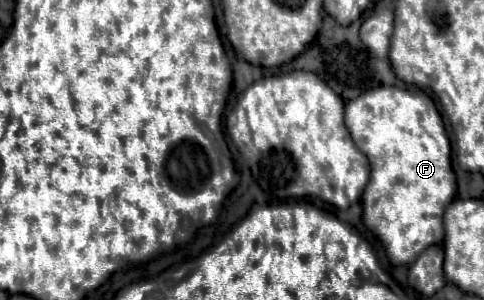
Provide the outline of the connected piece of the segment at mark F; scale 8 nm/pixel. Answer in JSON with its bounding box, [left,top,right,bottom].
[345,87,457,265]

